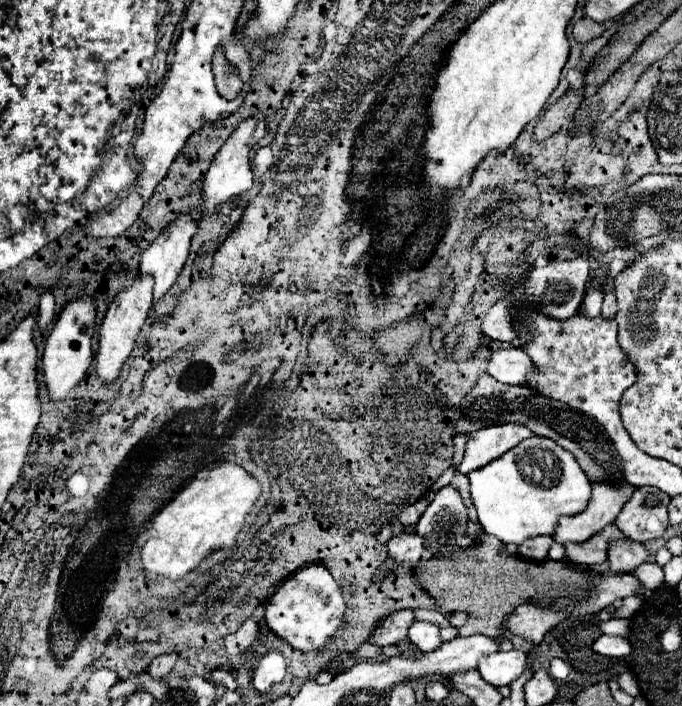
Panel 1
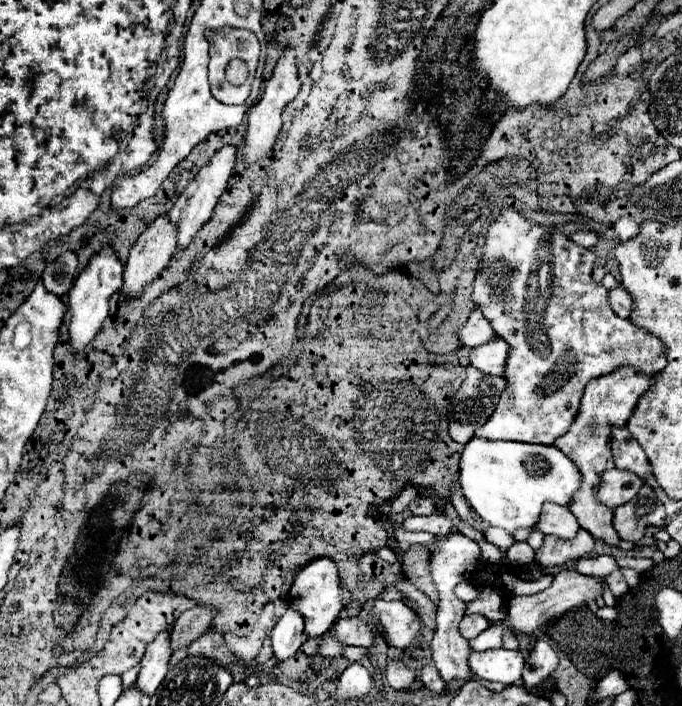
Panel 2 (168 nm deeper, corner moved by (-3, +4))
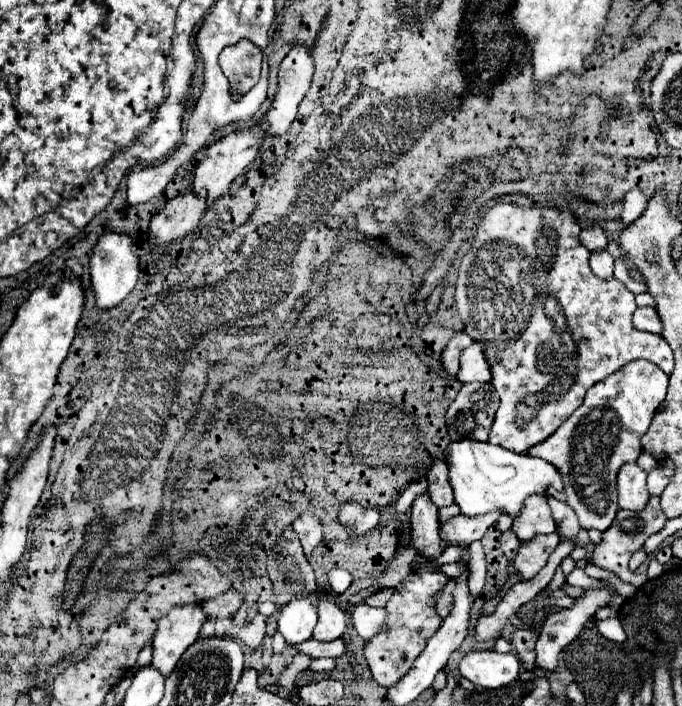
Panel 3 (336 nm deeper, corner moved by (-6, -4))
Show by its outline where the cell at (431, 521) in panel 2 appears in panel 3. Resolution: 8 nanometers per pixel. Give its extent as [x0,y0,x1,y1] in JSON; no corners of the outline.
[440,512,500,544]

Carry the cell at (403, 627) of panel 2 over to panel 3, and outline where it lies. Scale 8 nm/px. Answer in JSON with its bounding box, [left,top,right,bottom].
[352,604,386,640]

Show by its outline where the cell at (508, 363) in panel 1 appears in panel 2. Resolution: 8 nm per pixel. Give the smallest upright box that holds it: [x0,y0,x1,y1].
[469,338,509,376]

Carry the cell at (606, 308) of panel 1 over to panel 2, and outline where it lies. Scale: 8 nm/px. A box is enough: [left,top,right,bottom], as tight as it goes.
[609,290,633,318]

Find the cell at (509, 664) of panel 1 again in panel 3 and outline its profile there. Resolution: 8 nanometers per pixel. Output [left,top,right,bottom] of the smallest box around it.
[460,650,520,688]

